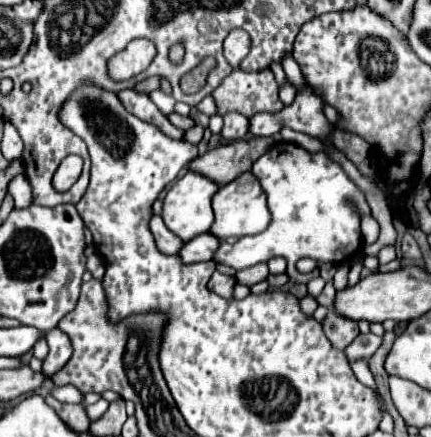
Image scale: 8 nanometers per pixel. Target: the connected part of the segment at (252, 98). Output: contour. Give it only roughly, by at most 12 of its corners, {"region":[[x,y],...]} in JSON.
{"region":[[238,67],[212,95],[220,115],[282,109],[270,69]]}

